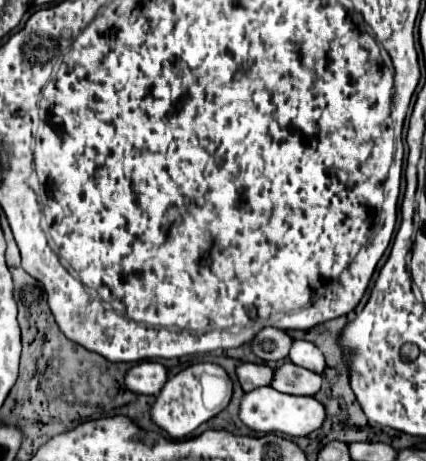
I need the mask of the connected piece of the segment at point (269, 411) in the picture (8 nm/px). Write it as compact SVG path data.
M263 386L243 396L239 416L255 432L263 432L263 434L275 432L283 436L307 436L319 430L321 424L325 422L325 406L313 396L293 396L293 394L283 394L283 392L277 392L275 388Z

